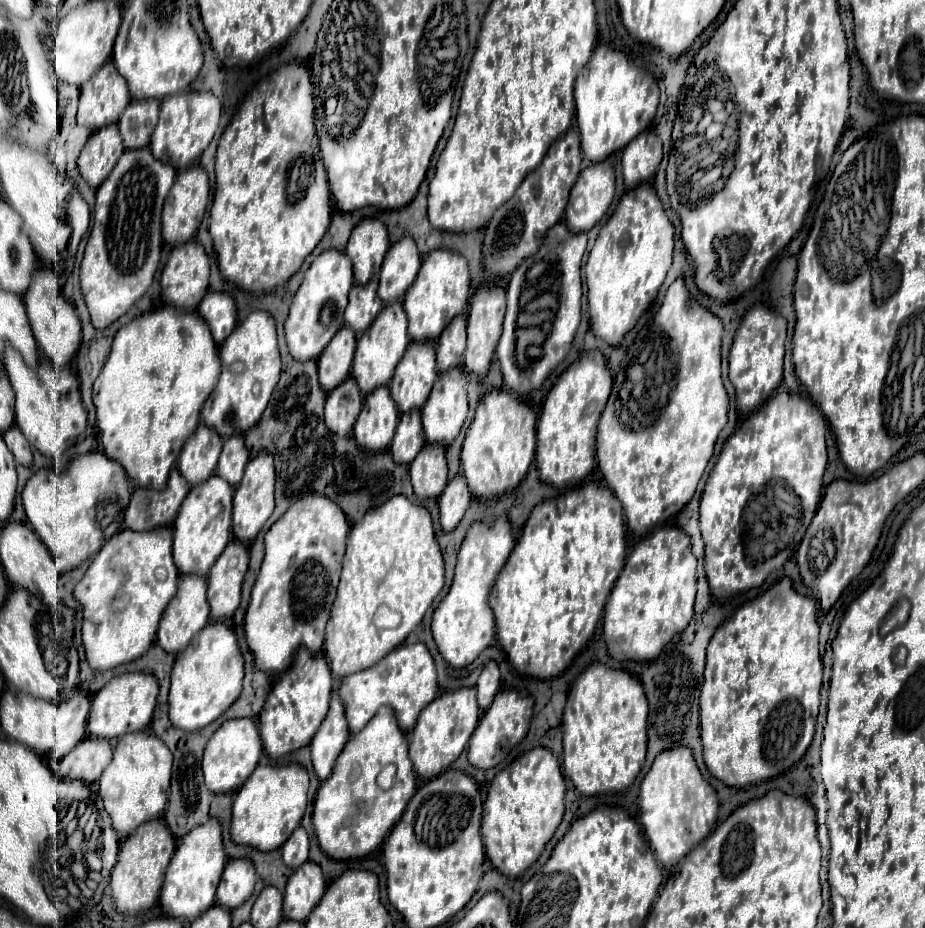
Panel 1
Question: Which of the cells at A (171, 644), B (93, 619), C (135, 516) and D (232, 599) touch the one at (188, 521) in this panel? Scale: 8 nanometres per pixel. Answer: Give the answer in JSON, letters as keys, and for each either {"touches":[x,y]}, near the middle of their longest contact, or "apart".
{"A":{"touches":[194,573]},"B":{"touches":[172,551]},"C":{"touches":[180,505]},"D":{"touches":[219,556]}}

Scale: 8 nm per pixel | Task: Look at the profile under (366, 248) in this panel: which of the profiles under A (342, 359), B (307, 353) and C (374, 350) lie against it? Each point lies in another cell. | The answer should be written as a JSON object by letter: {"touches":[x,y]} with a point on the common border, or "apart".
{"A":"apart","B":{"touches":[351,266]},"C":"apart"}

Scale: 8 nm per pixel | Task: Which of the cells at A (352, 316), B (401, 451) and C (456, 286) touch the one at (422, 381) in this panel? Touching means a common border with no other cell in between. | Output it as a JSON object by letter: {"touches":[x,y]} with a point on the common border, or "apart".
{"A":"apart","B":{"touches":[411,410]},"C":{"touches":[423,341]}}

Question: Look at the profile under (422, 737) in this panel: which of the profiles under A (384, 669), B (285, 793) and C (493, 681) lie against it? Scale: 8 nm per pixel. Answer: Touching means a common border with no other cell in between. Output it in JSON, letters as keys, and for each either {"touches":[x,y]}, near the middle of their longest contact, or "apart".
{"A":{"touches":[422,711]},"B":"apart","C":{"touches":[476,699]}}

